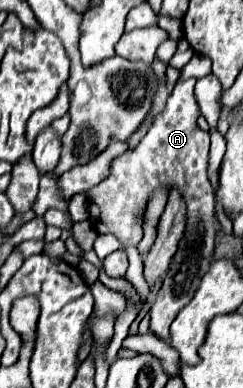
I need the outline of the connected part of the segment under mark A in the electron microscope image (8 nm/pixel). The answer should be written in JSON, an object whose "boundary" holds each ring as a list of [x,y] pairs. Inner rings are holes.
{"boundary":[[[196,78],[178,80],[174,90],[166,102],[166,108],[154,118],[152,128],[140,140],[140,144],[124,152],[120,158],[112,162],[110,176],[94,186],[88,192],[90,204],[90,220],[98,234],[114,234],[124,246],[136,246],[142,238],[142,226],[136,220],[136,210],[144,210],[150,194],[166,184],[168,188],[178,188],[188,204],[188,228],[184,238],[180,240],[178,252],[172,258],[170,270],[166,272],[156,302],[150,308],[150,326],[148,330],[162,340],[168,340],[168,328],[176,318],[178,310],[186,306],[196,292],[200,278],[208,272],[210,256],[214,252],[214,188],[206,178],[206,160],[210,148],[210,134],[202,132],[196,126],[196,118],[200,116],[196,100],[194,100],[194,84]]]}

